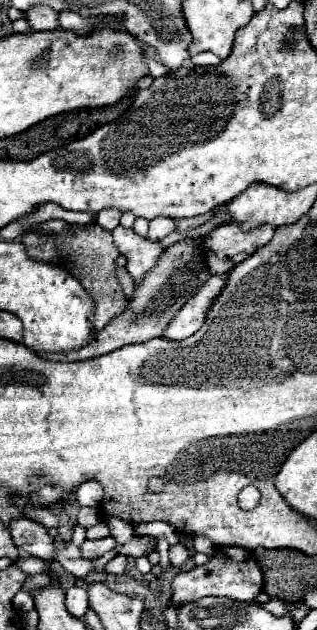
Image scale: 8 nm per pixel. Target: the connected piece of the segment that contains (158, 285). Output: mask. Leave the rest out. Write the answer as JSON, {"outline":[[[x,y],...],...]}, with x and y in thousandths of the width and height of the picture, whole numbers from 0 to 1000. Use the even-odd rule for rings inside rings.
{"outline":[[[653,373],[628,376],[584,376],[558,383],[552,389],[527,392],[514,405],[502,408],[495,421],[457,437],[451,452],[426,456],[420,471],[407,475],[407,487],[363,503],[325,525],[300,529],[281,538],[281,548],[230,557],[230,560],[129,560],[129,567],[161,570],[161,573],[262,573],[262,570],[293,570],[319,567],[331,560],[350,560],[388,548],[407,544],[457,544],[470,538],[508,535],[514,522],[533,516],[533,510],[565,497],[565,490],[596,478],[609,465],[659,443],[659,427],[647,414],[647,383]]]}

